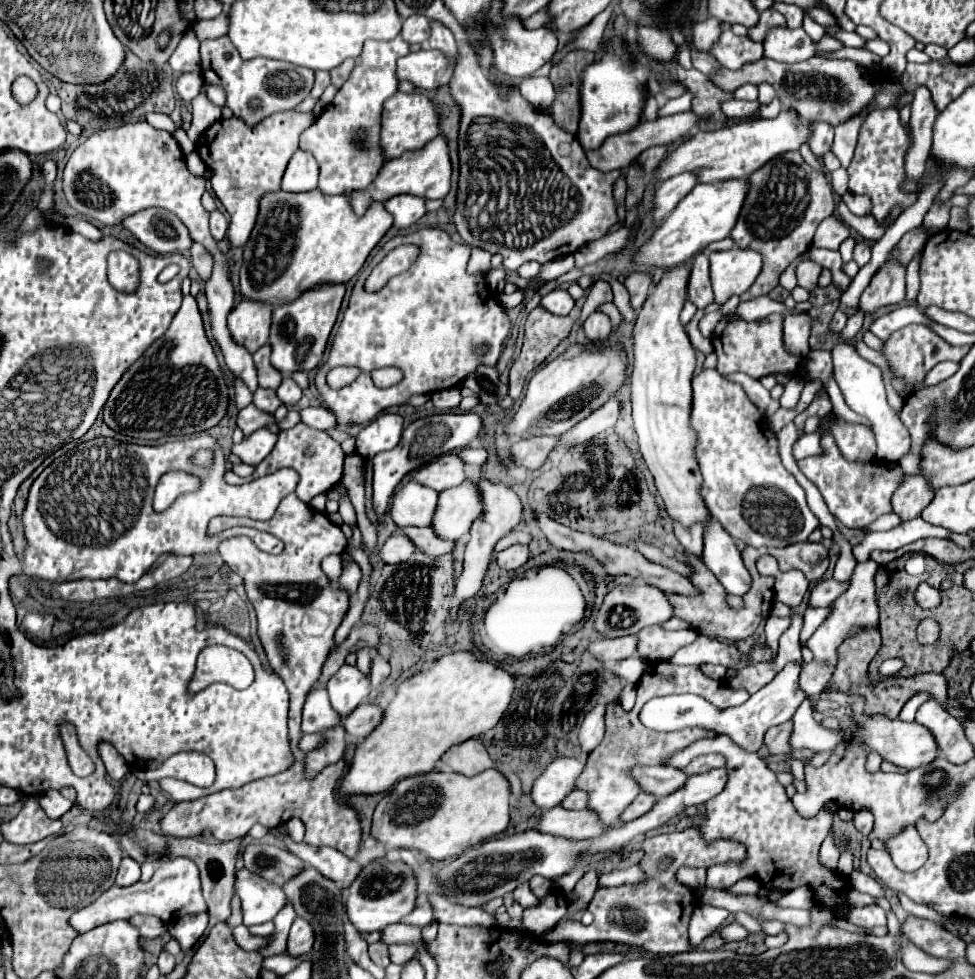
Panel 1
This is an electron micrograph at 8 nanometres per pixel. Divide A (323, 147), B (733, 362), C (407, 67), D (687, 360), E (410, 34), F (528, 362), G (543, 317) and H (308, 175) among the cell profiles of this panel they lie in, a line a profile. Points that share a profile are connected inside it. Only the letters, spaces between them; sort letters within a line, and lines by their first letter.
A
B
C
D
E
F G
H

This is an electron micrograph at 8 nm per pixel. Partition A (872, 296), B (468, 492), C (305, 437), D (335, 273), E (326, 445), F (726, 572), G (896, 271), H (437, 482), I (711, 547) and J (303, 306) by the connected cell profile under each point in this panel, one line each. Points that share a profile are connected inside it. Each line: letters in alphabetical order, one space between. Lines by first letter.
A G
B
C E
D
F I
H
J

